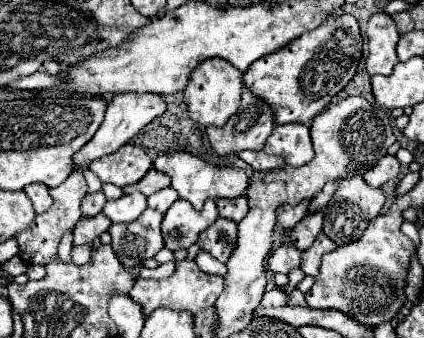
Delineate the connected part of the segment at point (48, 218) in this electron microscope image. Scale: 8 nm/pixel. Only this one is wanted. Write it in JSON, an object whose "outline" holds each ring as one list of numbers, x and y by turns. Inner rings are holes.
{"outline":[[73,172,63,184,51,188,51,198,53,198,51,208,43,214,37,214,33,224,27,230,17,234,17,242,19,242,17,256,25,264,47,264,57,254,57,246,59,246,63,234,73,230,73,226,81,218,81,200,85,194,87,194,87,182,81,172]]}

